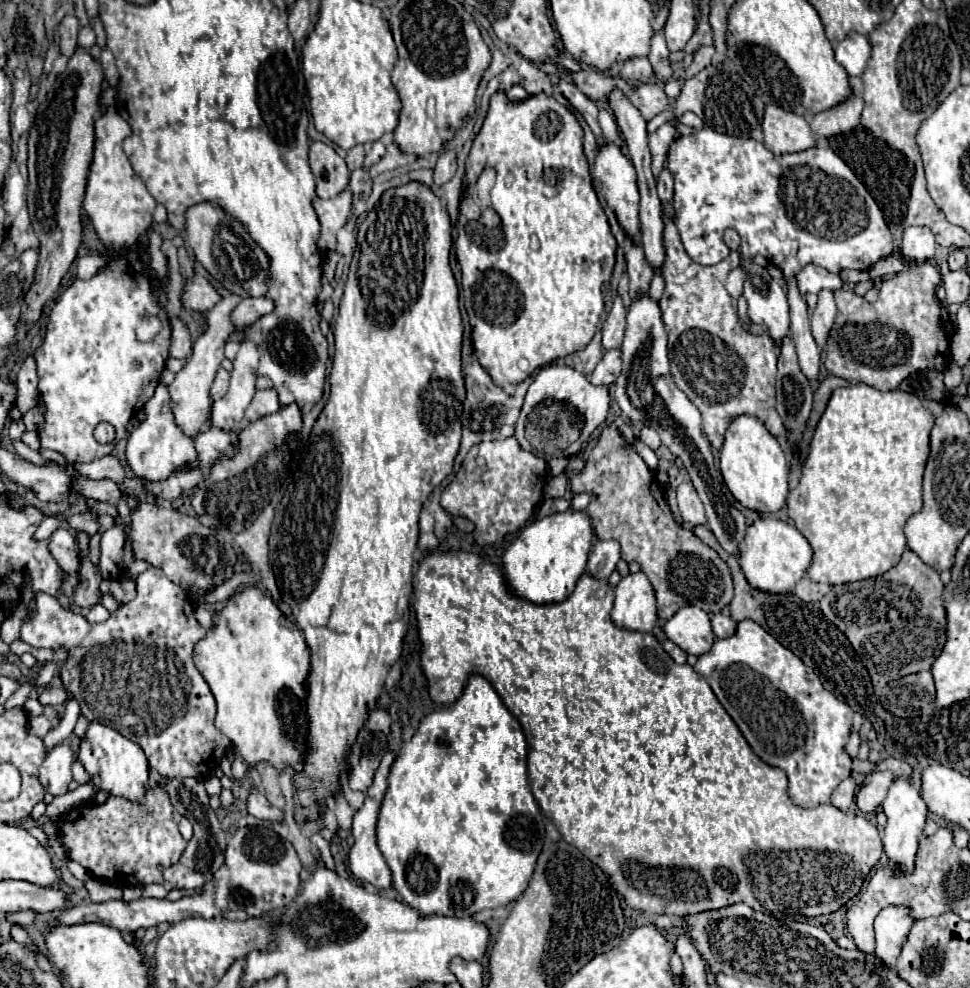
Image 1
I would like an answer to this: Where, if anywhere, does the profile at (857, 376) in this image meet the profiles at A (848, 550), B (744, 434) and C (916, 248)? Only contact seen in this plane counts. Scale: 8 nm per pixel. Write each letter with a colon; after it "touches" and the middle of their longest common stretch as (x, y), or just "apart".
A: touches (873, 386)
B: apart
C: touches (917, 263)

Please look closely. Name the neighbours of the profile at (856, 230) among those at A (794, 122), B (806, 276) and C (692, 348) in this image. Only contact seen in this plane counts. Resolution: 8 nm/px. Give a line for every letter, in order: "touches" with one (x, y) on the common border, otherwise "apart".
A: touches (786, 153)
B: touches (817, 266)
C: touches (689, 255)

